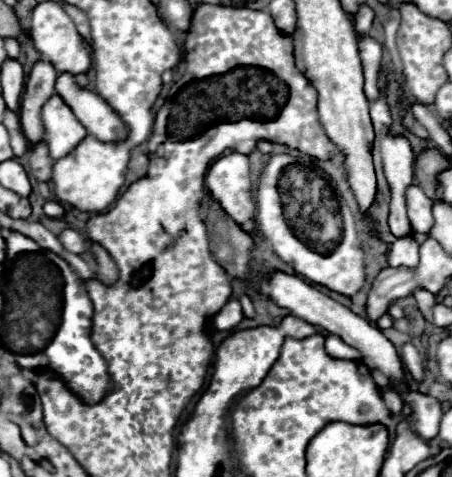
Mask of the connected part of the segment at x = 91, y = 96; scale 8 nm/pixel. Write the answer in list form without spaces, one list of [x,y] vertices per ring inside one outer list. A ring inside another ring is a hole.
[[[59,73],[55,83],[55,93],[73,107],[73,115],[81,121],[89,135],[99,141],[123,141],[127,137],[127,127],[121,117],[89,89],[81,89],[71,73]]]

